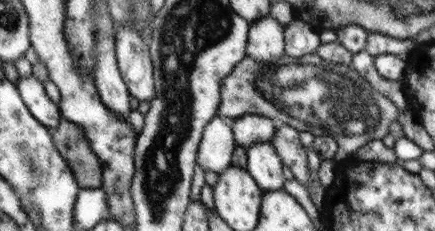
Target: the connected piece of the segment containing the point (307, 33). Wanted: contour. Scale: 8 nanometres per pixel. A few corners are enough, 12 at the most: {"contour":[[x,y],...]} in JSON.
{"contour":[[296,18],[284,27],[285,54],[314,53],[319,33]]}

